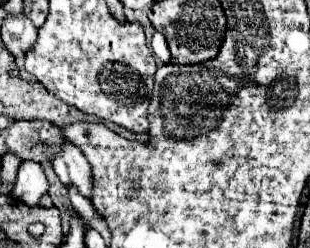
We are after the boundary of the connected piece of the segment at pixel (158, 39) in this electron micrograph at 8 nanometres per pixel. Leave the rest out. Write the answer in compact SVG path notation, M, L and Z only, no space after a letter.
M154 32L154 36L152 36L152 50L154 50L154 54L166 64L166 62L170 62L170 52L166 50L166 38L164 38L164 34L162 32Z

